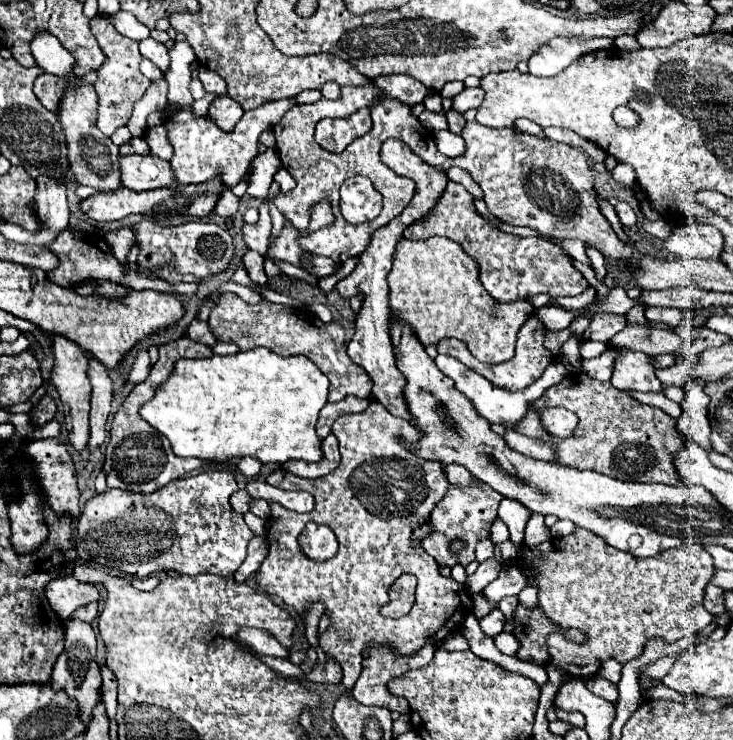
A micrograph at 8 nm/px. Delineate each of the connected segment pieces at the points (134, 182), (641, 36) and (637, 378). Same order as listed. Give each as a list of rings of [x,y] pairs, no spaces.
[[[125,155],[119,159],[121,183],[133,191],[175,187],[171,165],[153,155]]]
[[[673,1],[661,9],[661,15],[651,25],[637,33],[637,43],[641,47],[665,47],[691,35],[709,33],[713,19],[715,11],[709,5],[693,7]]]
[[[619,349],[621,357],[617,357],[617,367],[613,371],[613,387],[617,389],[635,389],[635,391],[651,391],[659,393],[663,387],[655,377],[655,367],[651,365],[651,357],[627,349]]]

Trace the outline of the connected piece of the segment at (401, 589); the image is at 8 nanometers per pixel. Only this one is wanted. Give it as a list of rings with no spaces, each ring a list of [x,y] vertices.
[[[403,573],[389,590],[389,602],[383,606],[381,615],[388,618],[400,618],[411,610],[415,602],[415,575]]]

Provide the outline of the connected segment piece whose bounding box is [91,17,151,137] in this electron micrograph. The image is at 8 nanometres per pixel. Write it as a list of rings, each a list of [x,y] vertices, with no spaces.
[[[95,17],[91,21],[91,33],[95,35],[101,51],[105,53],[105,61],[99,67],[97,83],[95,83],[95,91],[99,95],[97,127],[101,129],[101,133],[111,137],[117,127],[127,125],[127,121],[131,117],[131,111],[133,111],[133,103],[139,101],[145,95],[151,81],[139,71],[139,63],[143,59],[143,55],[139,53],[139,41],[133,41],[133,39],[121,35],[111,25],[111,21],[107,17]]]

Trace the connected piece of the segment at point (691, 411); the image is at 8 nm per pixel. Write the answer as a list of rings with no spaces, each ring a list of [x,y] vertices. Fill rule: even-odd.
[[[691,379],[685,383],[685,399],[681,403],[683,415],[677,421],[677,427],[687,441],[711,451],[711,425],[707,419],[709,397],[703,393],[703,385],[705,383],[691,383]]]

